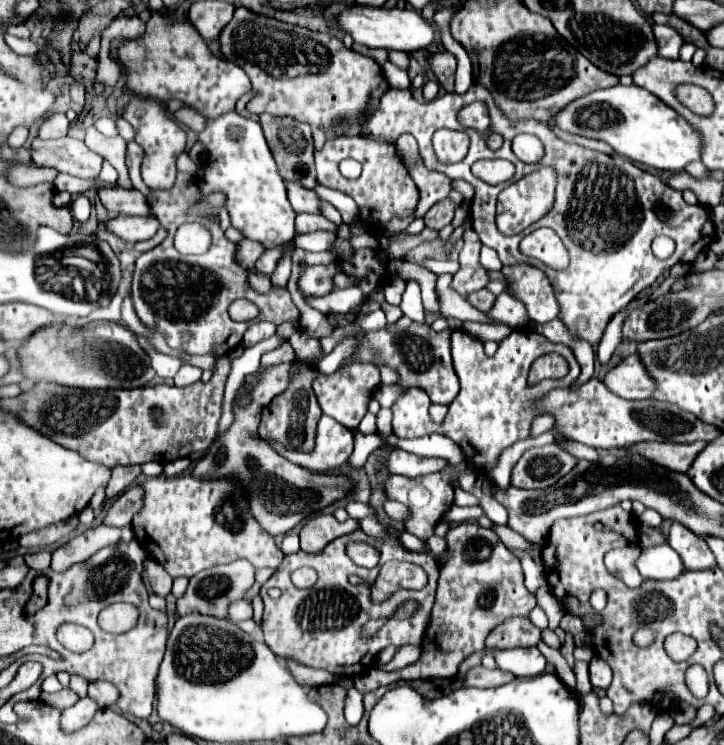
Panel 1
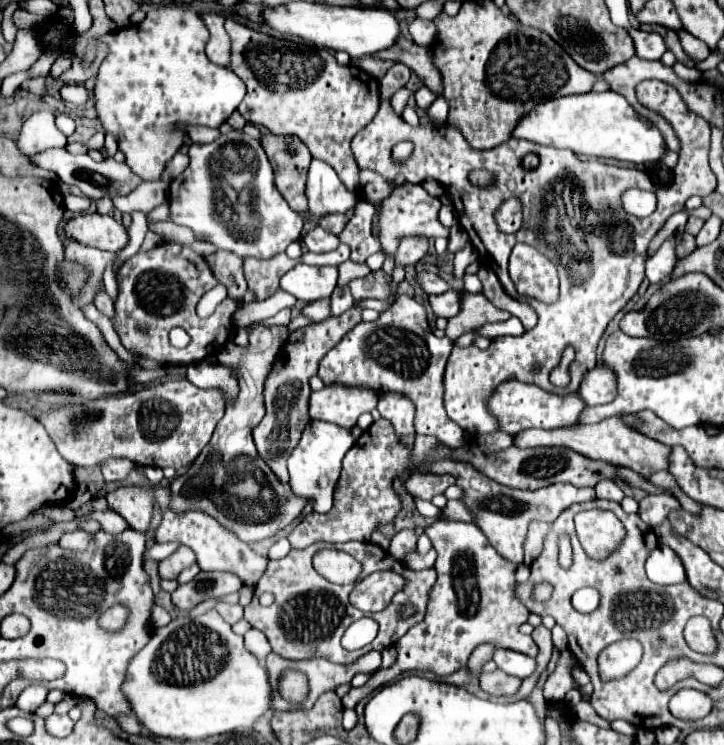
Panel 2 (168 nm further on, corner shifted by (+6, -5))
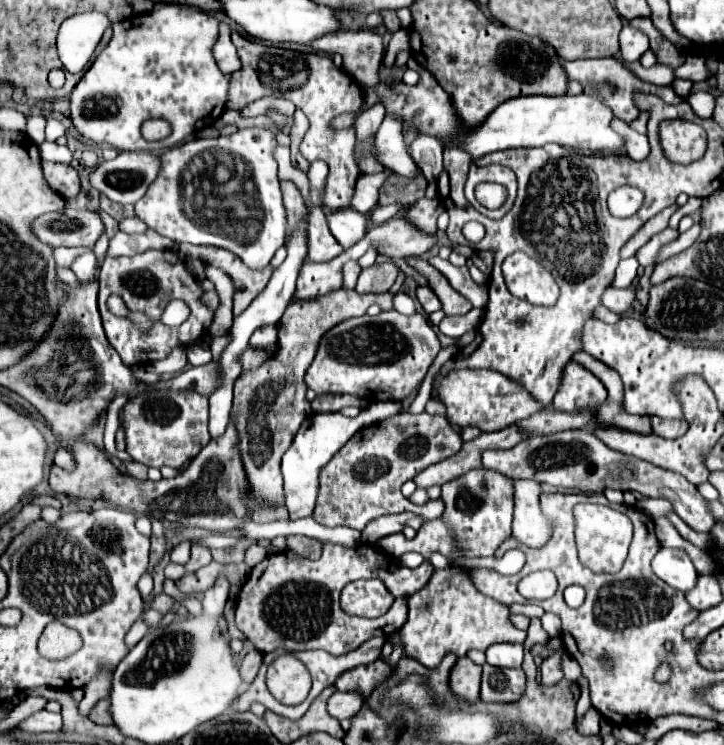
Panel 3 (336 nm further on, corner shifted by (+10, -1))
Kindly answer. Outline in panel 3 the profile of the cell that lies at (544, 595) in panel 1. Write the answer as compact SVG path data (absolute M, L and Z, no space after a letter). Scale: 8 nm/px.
M545 612L541 616L541 622L543 622L543 628L545 628L545 632L549 636L559 636L559 632L561 632L561 620L559 620L559 616L555 616L551 612Z

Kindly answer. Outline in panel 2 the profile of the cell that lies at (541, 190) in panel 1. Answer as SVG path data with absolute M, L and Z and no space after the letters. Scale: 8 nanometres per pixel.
M519 198L505 200L495 212L495 222L497 222L497 228L503 230L505 234L517 232L523 224L523 204L521 204L521 200Z

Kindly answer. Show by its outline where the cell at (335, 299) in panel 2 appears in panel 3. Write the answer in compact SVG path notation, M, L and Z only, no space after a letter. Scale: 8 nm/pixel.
M347 262L343 268L343 274L345 274L345 288L351 290L357 284L357 278L361 274L361 266L357 262Z

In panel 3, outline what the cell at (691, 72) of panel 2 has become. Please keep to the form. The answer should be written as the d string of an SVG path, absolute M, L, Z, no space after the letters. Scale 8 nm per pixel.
M623 62L623 64L643 82L649 82L655 86L671 86L671 82L673 82L673 68L669 68L669 66L655 64L647 70L641 66L641 62Z

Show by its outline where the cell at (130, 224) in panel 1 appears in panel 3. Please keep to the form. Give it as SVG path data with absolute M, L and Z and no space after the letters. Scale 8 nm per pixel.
M65 208L61 212L49 212L33 220L31 232L35 238L51 248L57 246L87 246L93 248L101 230L103 220L97 212Z

